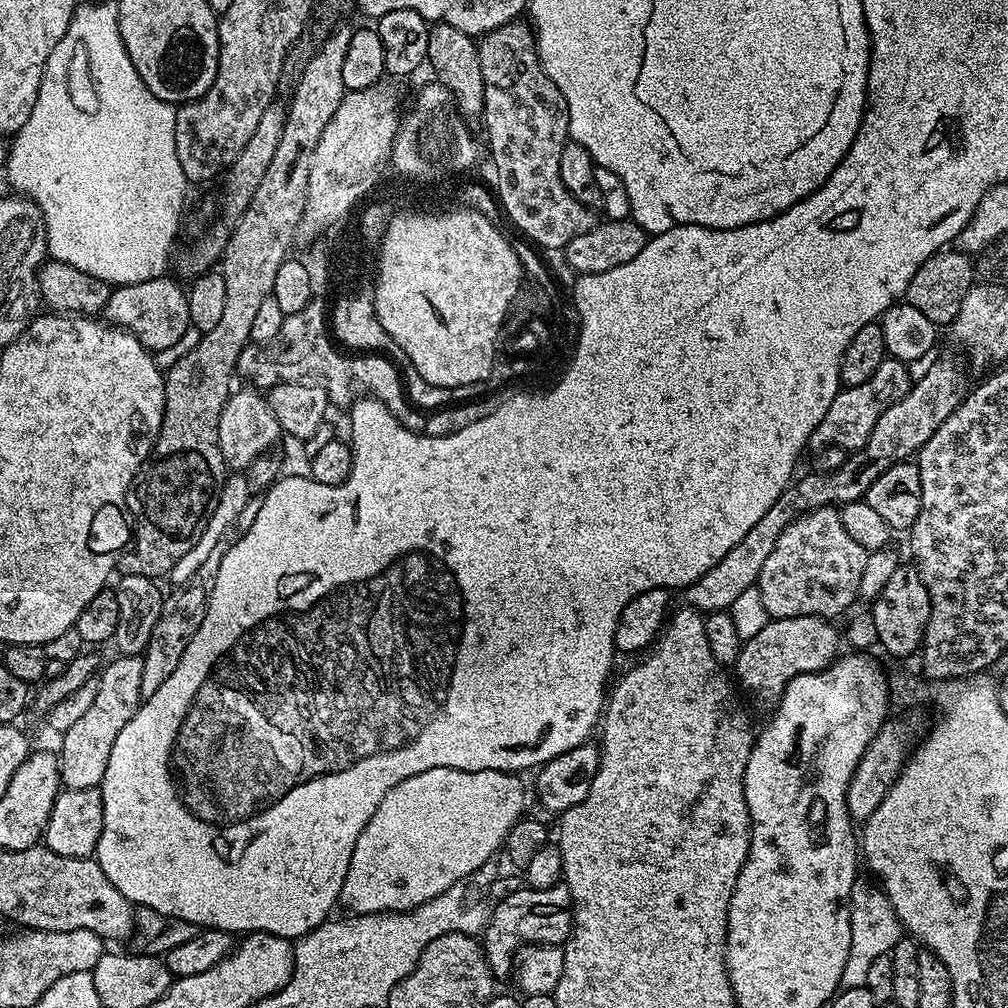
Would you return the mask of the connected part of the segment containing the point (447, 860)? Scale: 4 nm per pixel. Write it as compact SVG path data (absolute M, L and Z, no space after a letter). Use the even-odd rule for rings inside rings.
M435 768L434 770L422 770L422 774L414 774L402 782L398 782L398 786L394 786L394 790L390 790L390 794L386 794L386 798L382 798L382 802L378 802L378 810L374 810L370 822L366 822L362 834L358 834L358 842L354 846L354 854L350 858L350 870L346 870L346 878L340 891L339 903L345 904L352 911L349 913L356 916L373 916L379 912L410 912L413 908L438 898L438 894L450 890L450 886L454 886L454 882L464 880L470 874L474 874L493 859L492 855L495 852L499 853L503 849L504 839L510 826L514 826L514 822L525 815L524 784L520 780L523 779L519 775L498 770L474 770L471 772L453 768Z

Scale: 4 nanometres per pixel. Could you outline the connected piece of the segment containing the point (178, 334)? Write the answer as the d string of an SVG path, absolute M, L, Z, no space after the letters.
M167 275L155 276L146 282L134 282L113 287L110 302L106 302L102 316L107 323L126 330L142 342L153 354L172 348L190 332L190 306L185 285L168 280Z

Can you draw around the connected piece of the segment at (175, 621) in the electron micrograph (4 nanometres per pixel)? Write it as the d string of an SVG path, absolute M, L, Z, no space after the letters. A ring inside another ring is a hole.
M259 499L249 500L246 510L242 510L242 514L238 514L238 518L232 526L223 532L222 538L218 538L214 550L210 550L206 562L202 562L198 574L194 574L192 581L183 586L173 587L171 589L173 592L169 591L165 595L158 626L154 626L154 634L150 634L150 642L142 653L144 661L142 662L141 697L152 696L154 690L158 690L158 686L162 686L162 682L166 682L166 678L170 678L170 674L174 674L178 662L182 662L182 654L186 650L186 646L190 646L190 638L194 638L194 634L198 634L198 630L202 626L202 618L208 609L208 593L212 583L216 580L218 566L222 566L222 558L226 554L226 550L230 550L230 546L234 546L238 542L238 538L242 538L246 534L246 530L250 530L250 526L254 526L254 518L259 509Z

